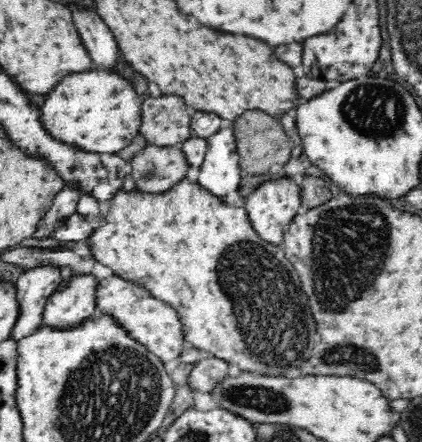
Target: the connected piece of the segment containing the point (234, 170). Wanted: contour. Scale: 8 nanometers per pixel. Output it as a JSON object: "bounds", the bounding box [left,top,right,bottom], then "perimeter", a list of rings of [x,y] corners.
{"bounds":[194,124,242,198],"perimeter":[[[225,124],[214,135],[208,137],[206,141],[208,145],[207,154],[200,173],[198,173],[194,179],[197,180],[202,187],[205,187],[214,195],[222,198],[226,196],[229,191],[237,190],[242,178],[235,131],[232,125]]]}

